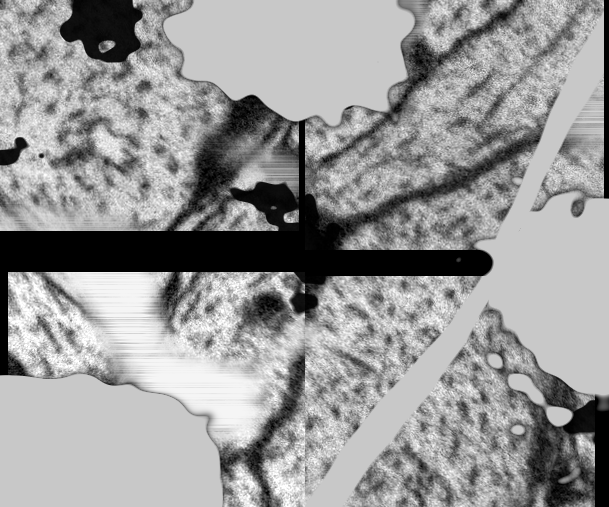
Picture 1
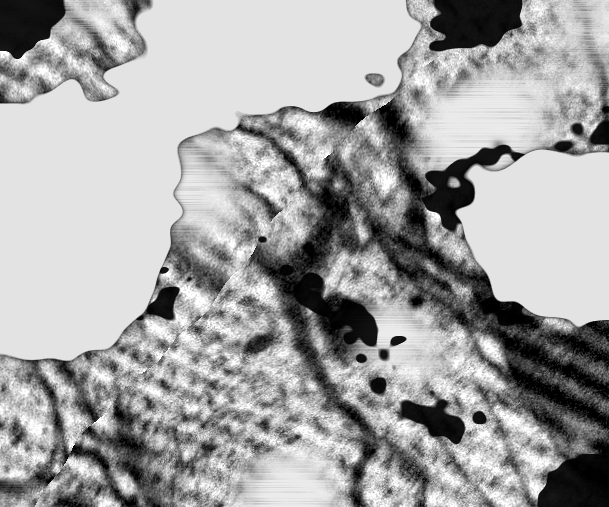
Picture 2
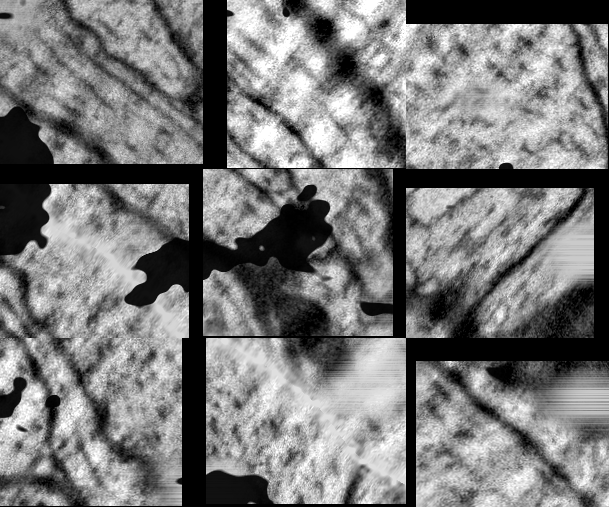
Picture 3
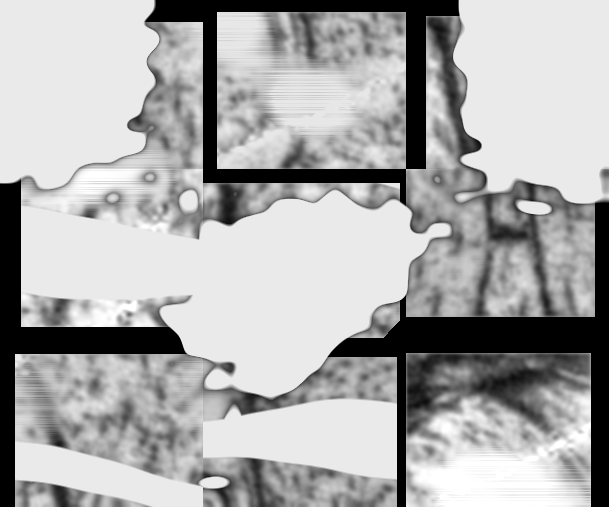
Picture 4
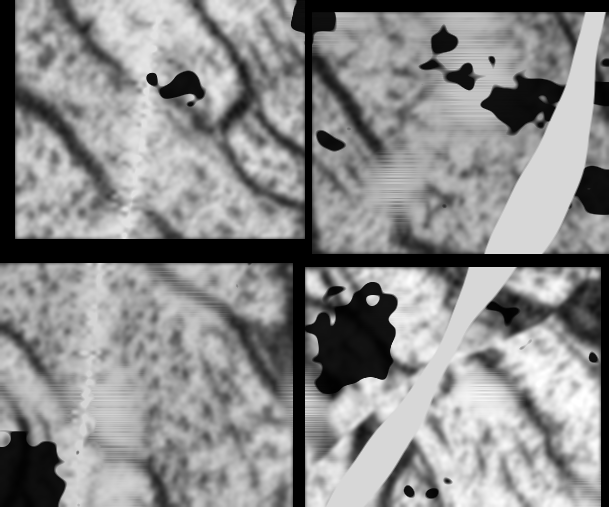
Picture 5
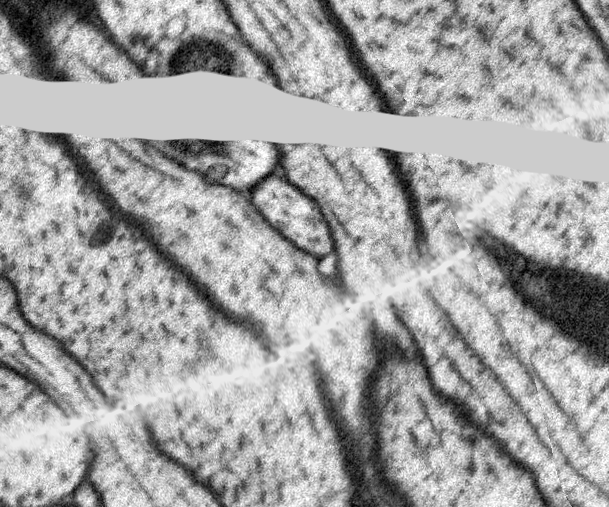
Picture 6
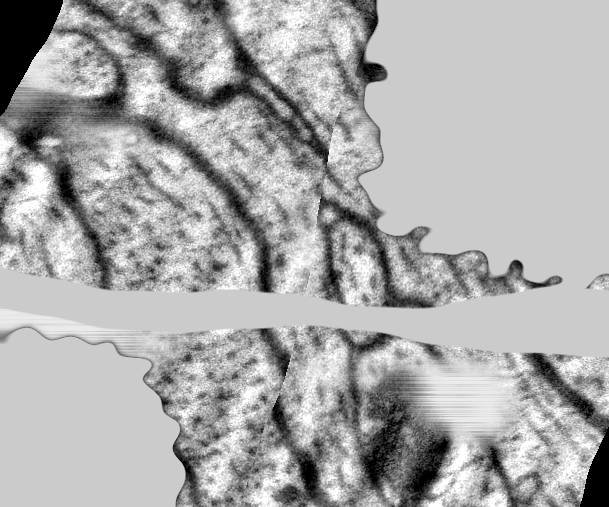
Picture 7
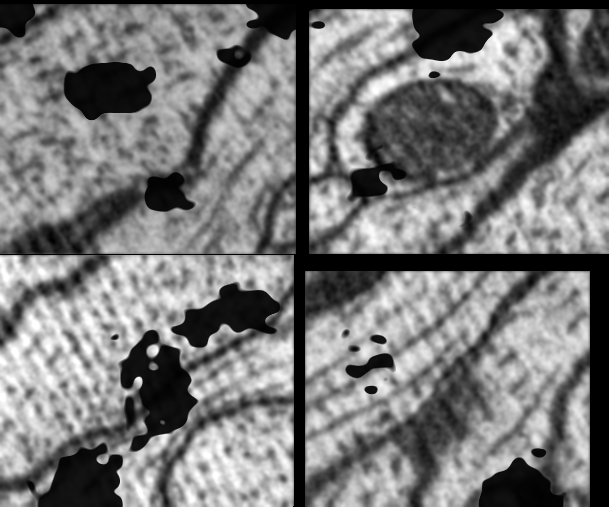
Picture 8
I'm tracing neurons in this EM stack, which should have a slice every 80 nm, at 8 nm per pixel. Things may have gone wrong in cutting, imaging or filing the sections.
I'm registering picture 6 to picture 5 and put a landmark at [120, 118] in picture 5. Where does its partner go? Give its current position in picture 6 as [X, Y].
[129, 155]

